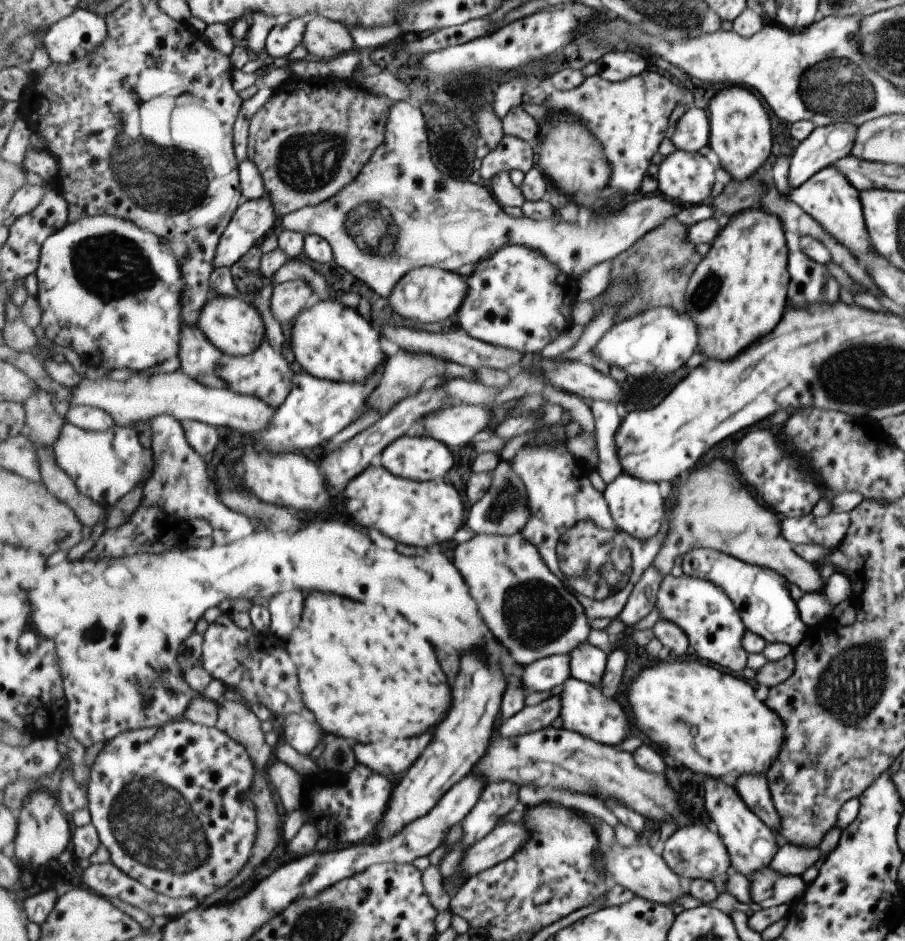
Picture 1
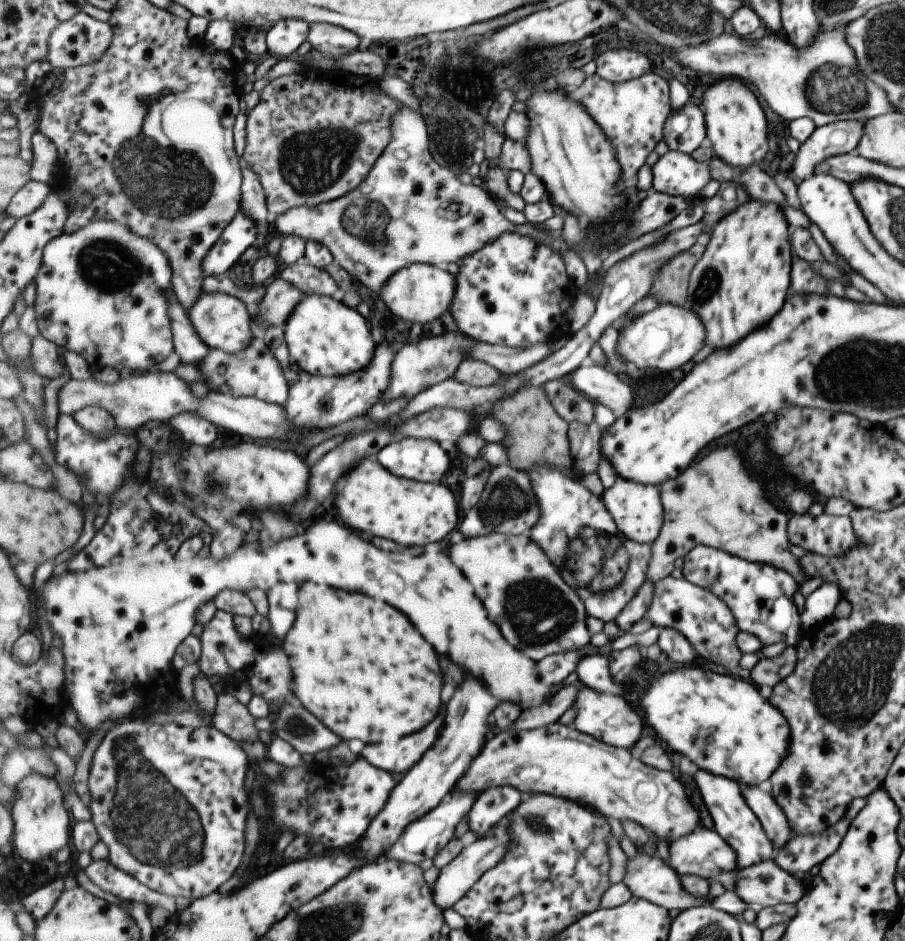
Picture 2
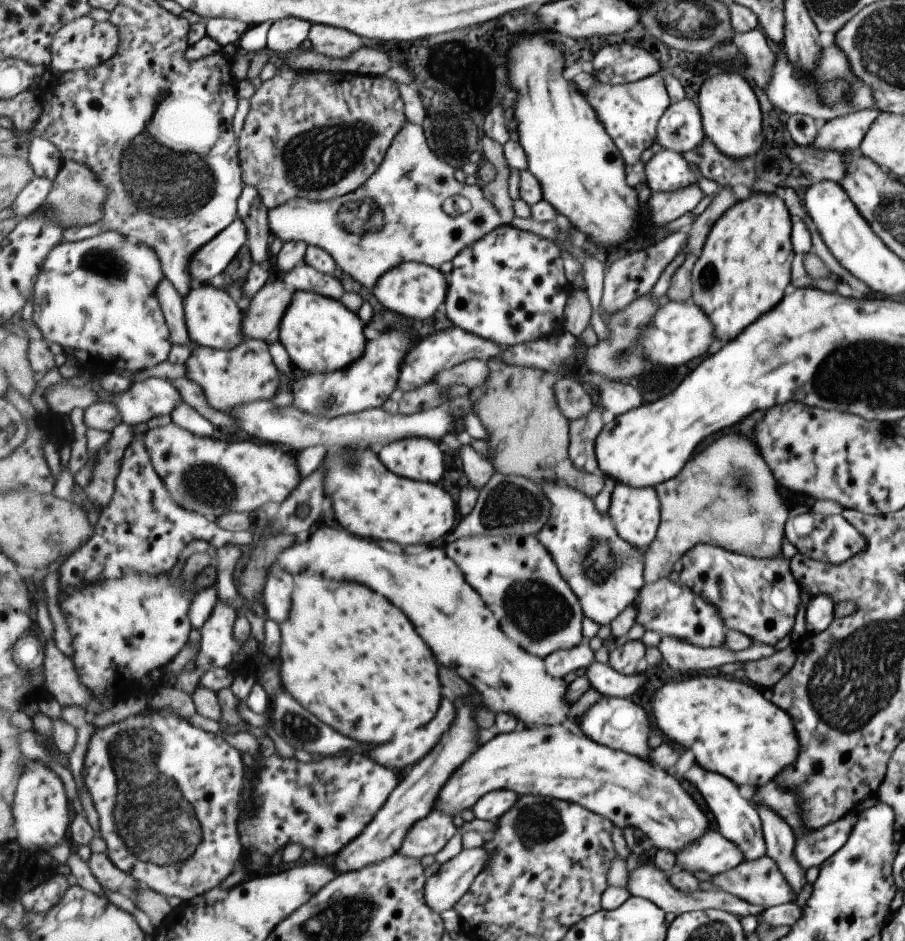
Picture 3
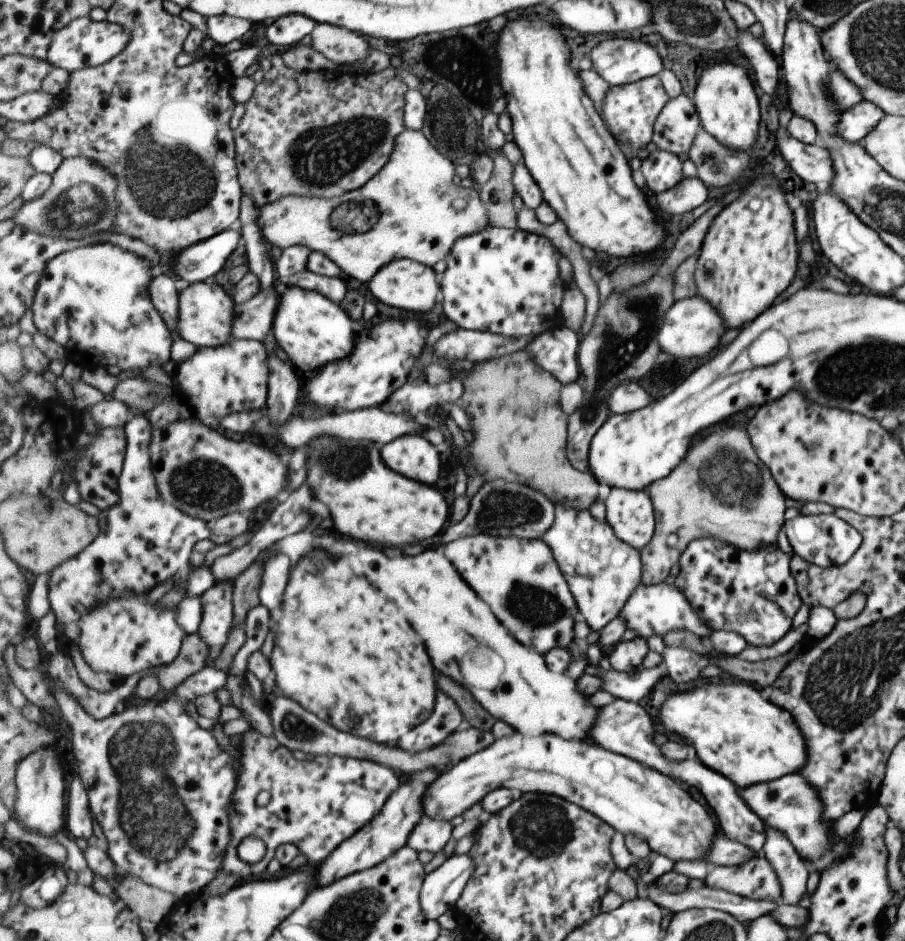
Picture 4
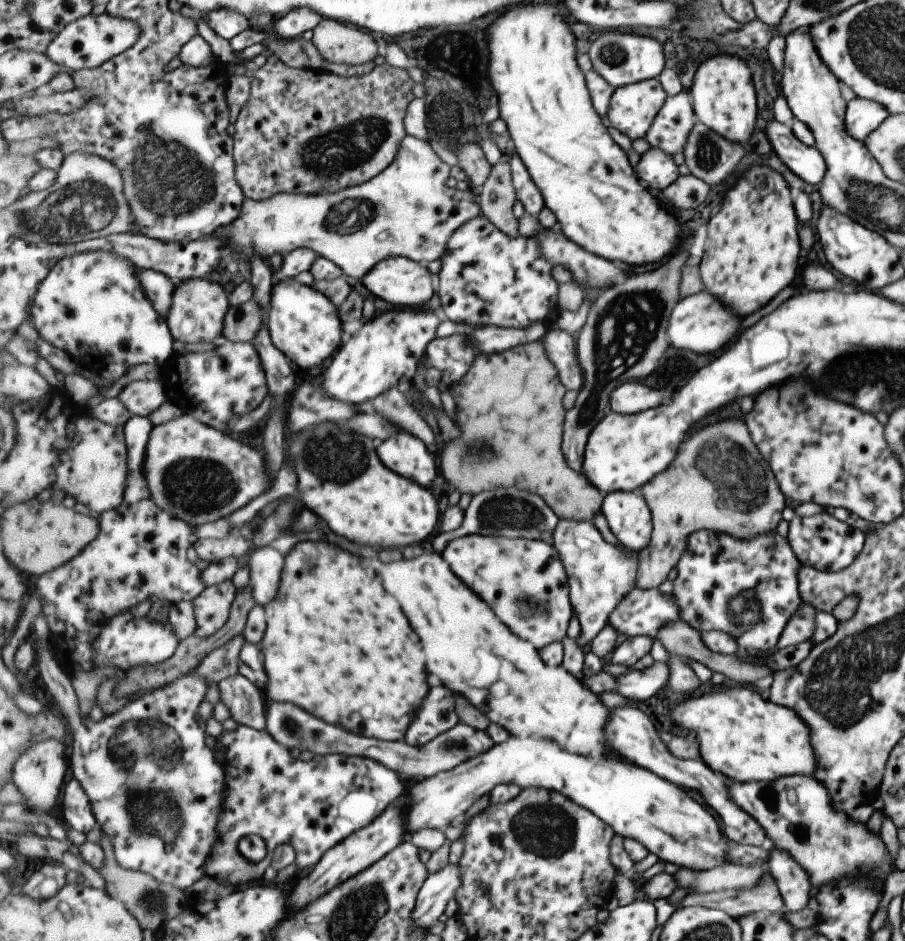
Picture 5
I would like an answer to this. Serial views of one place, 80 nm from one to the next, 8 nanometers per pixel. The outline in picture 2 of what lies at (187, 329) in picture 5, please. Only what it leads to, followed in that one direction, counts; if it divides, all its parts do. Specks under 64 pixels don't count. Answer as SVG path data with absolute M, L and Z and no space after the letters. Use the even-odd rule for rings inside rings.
M203 291L201 299L194 304L189 316L200 339L211 349L221 349L231 354L245 351L257 335L253 330L254 320L249 316L247 306L231 294Z

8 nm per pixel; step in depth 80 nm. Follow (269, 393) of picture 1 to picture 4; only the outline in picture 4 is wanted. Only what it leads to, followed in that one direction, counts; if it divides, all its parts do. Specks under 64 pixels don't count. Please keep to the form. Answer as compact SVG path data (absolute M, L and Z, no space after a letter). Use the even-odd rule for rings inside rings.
M231 339L213 347L202 347L180 364L170 375L176 380L173 398L185 404L196 418L212 429L220 429L222 418L234 412L265 409L269 399L270 353L263 342Z

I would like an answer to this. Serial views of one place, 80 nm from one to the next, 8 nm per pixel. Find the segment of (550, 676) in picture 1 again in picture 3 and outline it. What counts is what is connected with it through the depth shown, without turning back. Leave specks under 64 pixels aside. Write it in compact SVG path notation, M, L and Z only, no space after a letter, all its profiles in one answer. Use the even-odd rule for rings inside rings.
M589 642L579 644L571 650L563 649L553 652L546 659L546 669L556 677L567 676L573 670L589 668L597 658Z

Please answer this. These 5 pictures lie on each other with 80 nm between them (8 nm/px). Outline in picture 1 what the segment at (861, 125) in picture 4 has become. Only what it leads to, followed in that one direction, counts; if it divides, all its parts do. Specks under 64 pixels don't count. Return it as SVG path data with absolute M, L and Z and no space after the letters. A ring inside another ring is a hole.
M829 123L813 130L792 149L788 183L792 190L818 170L850 154L856 128L853 123Z

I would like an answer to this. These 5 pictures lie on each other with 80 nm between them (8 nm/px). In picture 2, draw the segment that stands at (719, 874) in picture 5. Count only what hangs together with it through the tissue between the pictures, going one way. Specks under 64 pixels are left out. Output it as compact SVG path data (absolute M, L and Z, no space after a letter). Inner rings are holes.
M773 858L735 871L734 891L755 909L779 903L795 904L805 893L806 885L782 868Z

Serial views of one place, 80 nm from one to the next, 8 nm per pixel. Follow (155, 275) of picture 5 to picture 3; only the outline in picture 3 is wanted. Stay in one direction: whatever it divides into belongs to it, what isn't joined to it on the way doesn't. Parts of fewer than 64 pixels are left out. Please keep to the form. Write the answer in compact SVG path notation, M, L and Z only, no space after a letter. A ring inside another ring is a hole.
M167 277L159 283L156 293L162 311L166 316L166 321L173 337L173 343L189 346L192 354L199 346L195 341L191 340L186 327L186 314L182 294Z

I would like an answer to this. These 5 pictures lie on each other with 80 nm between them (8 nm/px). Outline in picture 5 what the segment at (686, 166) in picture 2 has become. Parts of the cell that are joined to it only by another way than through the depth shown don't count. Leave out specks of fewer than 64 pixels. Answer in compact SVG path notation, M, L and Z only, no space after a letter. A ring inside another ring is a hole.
M649 148L640 155L636 164L638 177L648 183L648 188L662 192L669 188L679 177L679 166L673 156L664 150Z

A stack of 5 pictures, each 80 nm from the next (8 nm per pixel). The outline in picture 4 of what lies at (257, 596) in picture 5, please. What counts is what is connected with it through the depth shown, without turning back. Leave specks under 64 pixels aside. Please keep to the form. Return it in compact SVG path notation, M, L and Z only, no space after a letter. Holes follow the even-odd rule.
M287 554L269 555L263 564L264 575L259 589L260 601L269 610L279 608L283 604L283 596L289 584L289 556Z

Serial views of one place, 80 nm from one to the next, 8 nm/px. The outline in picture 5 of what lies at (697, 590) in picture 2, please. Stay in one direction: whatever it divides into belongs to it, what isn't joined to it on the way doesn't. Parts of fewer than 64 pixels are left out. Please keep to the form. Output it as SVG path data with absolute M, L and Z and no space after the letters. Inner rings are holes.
M635 587L612 612L610 625L628 638L643 635L655 639L662 626L682 620L678 606L673 594Z

